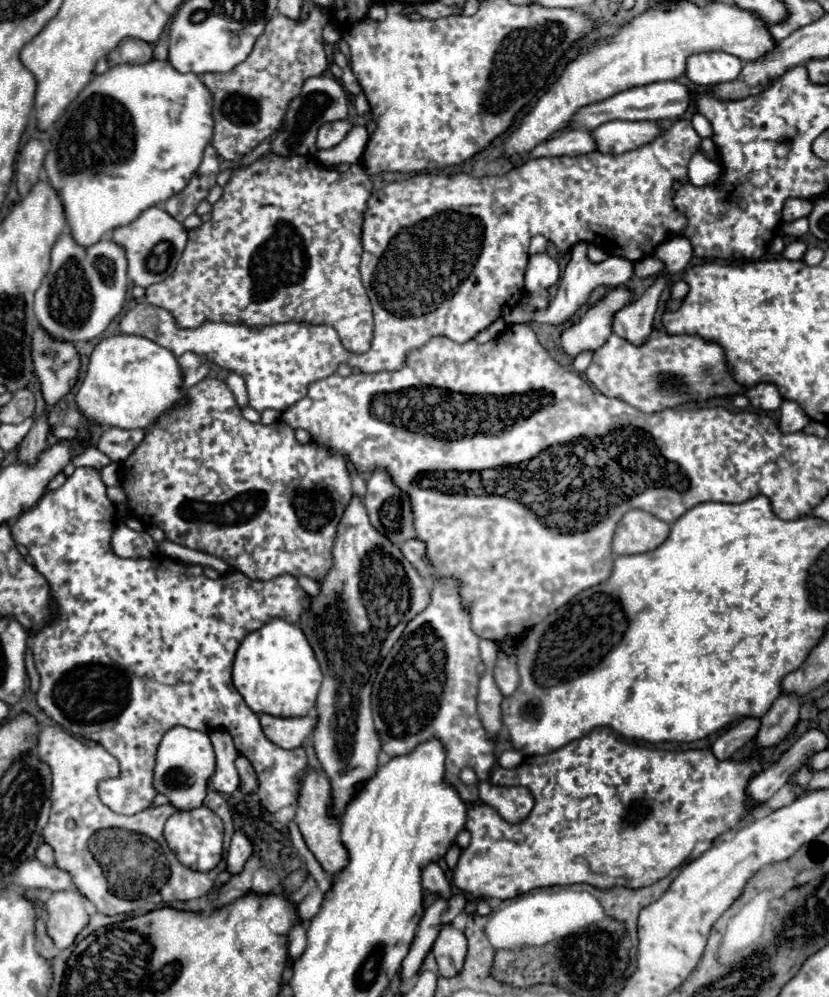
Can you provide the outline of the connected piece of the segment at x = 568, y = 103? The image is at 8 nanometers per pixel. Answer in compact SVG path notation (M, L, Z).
M676 3L668 11L646 11L644 15L630 21L624 29L618 29L608 43L594 45L582 51L562 73L558 83L540 97L536 107L526 115L520 129L506 141L506 157L518 159L532 151L538 143L548 139L552 131L558 131L572 119L572 115L584 107L584 103L596 103L596 99L608 99L624 87L638 87L654 81L678 79L684 73L686 61L694 53L702 51L724 51L736 55L744 63L764 57L772 51L774 39L768 35L768 27L760 23L752 13L726 5L710 3L696 7L694 3Z

